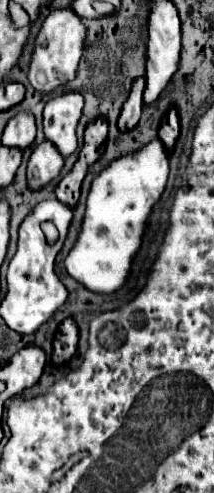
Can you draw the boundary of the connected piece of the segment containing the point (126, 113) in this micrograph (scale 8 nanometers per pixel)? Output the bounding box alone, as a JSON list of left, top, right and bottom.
[119,79,145,131]

